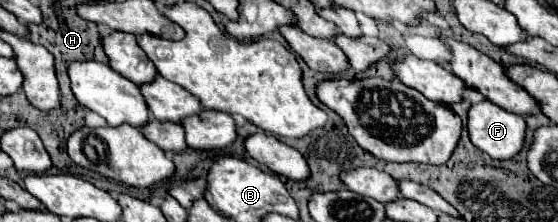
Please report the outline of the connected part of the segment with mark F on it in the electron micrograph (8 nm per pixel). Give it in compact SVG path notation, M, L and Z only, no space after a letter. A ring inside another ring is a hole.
M488 99L468 109L466 127L470 141L494 159L510 159L524 145L524 119L516 113L504 111Z

